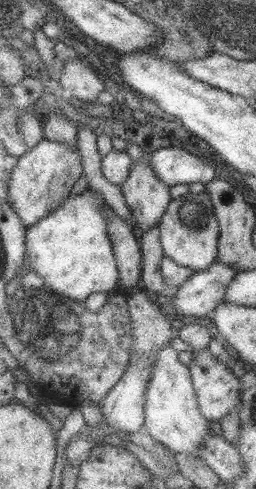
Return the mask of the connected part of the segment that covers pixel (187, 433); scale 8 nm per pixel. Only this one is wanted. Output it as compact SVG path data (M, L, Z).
M165 342L155 352L145 400L144 431L173 454L191 453L201 457L201 442L205 440L205 434L213 434L211 421L203 417L189 368L181 363L177 354L172 342Z

